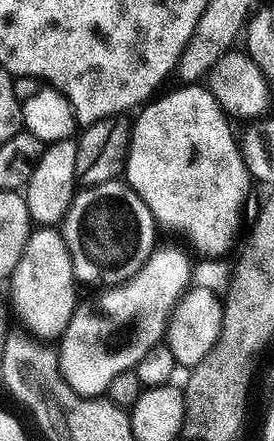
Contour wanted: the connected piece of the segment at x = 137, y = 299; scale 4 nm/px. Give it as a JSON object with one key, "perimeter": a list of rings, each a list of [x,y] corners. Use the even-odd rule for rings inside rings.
{"perimeter":[[[162,245],[155,246],[153,252],[144,261],[144,265],[140,265],[140,269],[132,277],[128,277],[122,283],[116,283],[112,287],[99,290],[95,299],[79,302],[72,313],[72,319],[68,321],[68,325],[64,329],[60,342],[57,344],[56,350],[58,352],[58,364],[62,370],[64,381],[68,381],[68,385],[78,395],[83,395],[85,399],[93,399],[95,397],[102,397],[109,392],[112,381],[116,381],[116,377],[120,377],[120,373],[125,371],[133,371],[134,366],[140,361],[140,357],[144,357],[144,353],[148,353],[148,349],[152,349],[157,343],[163,342],[166,333],[166,322],[170,320],[171,313],[174,312],[174,306],[178,304],[179,299],[182,298],[184,292],[191,286],[190,280],[190,259],[178,247],[162,247]]]}

